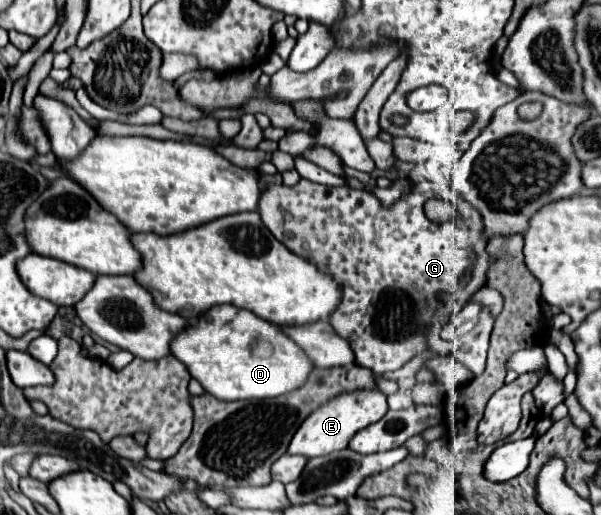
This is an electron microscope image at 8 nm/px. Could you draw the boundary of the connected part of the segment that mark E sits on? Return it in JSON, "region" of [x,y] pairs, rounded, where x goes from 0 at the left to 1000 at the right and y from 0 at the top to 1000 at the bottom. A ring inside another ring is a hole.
{"region":[[[589,757],[579,765],[562,765],[552,777],[546,777],[542,784],[536,784],[532,792],[526,792],[493,835],[479,878],[483,882],[502,882],[512,889],[522,885],[539,885],[549,882],[556,874],[572,874],[582,858],[582,850],[609,831],[612,823],[629,819],[639,804],[646,800],[646,781],[642,781],[642,765],[632,757]]]}

